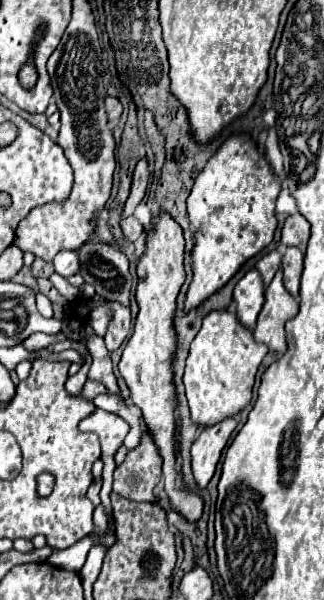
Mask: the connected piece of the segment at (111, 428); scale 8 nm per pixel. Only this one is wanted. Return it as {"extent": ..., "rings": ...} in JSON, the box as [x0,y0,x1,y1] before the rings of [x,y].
{"extent":[81,408,129,532],"rings":[[[95,408],[87,418],[81,420],[81,432],[95,432],[95,434],[99,434],[99,440],[101,440],[101,450],[103,450],[101,460],[105,462],[105,468],[103,468],[102,473],[103,483],[100,499],[107,515],[108,528],[111,532],[114,529],[114,520],[110,493],[112,491],[113,470],[115,470],[115,462],[113,462],[111,454],[115,454],[117,448],[123,444],[123,438],[129,432],[129,424],[123,418],[119,418],[117,414]]]}

